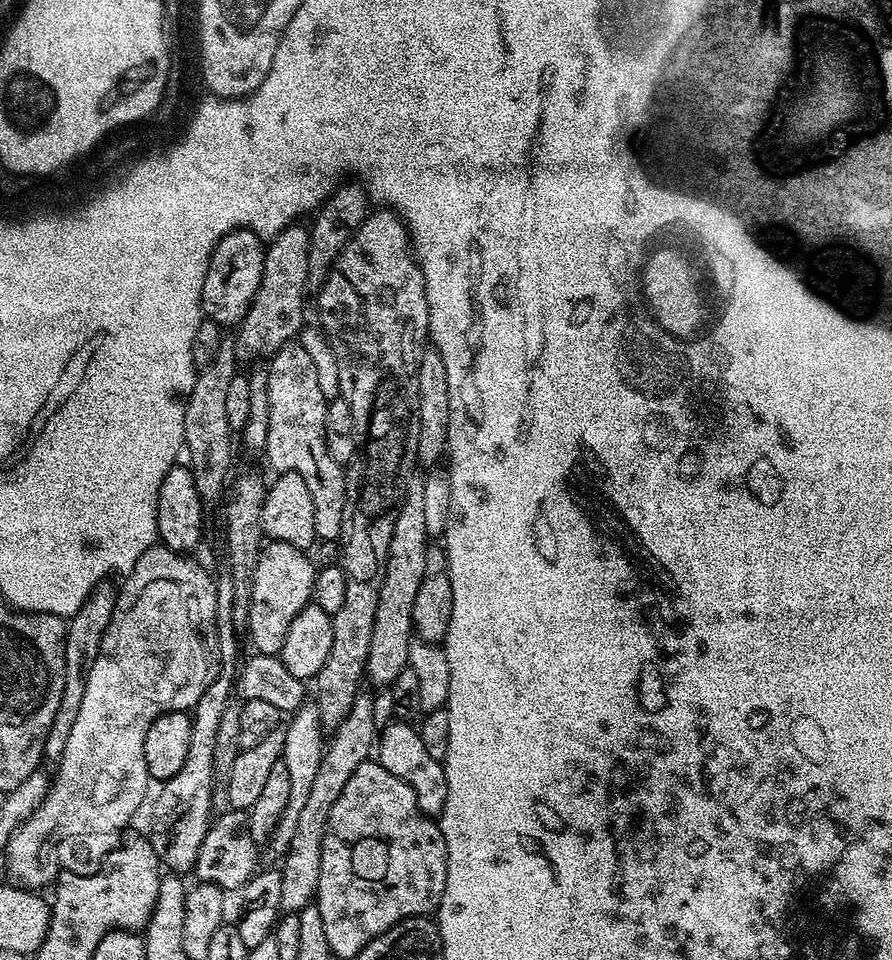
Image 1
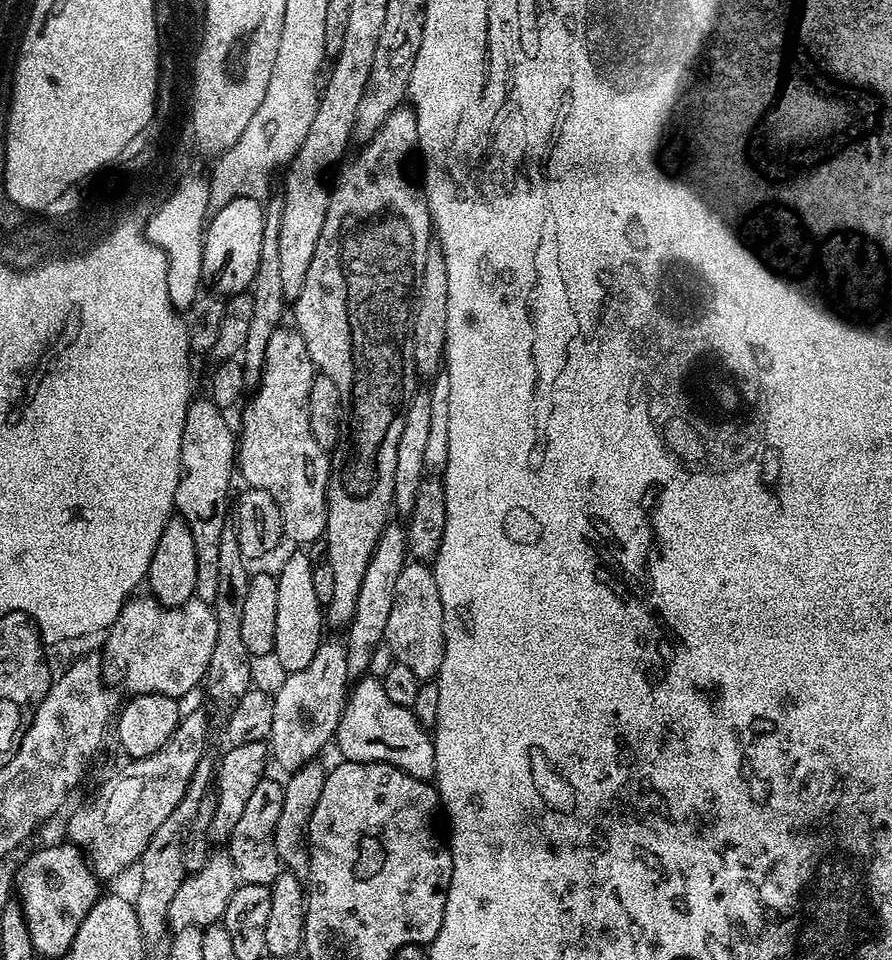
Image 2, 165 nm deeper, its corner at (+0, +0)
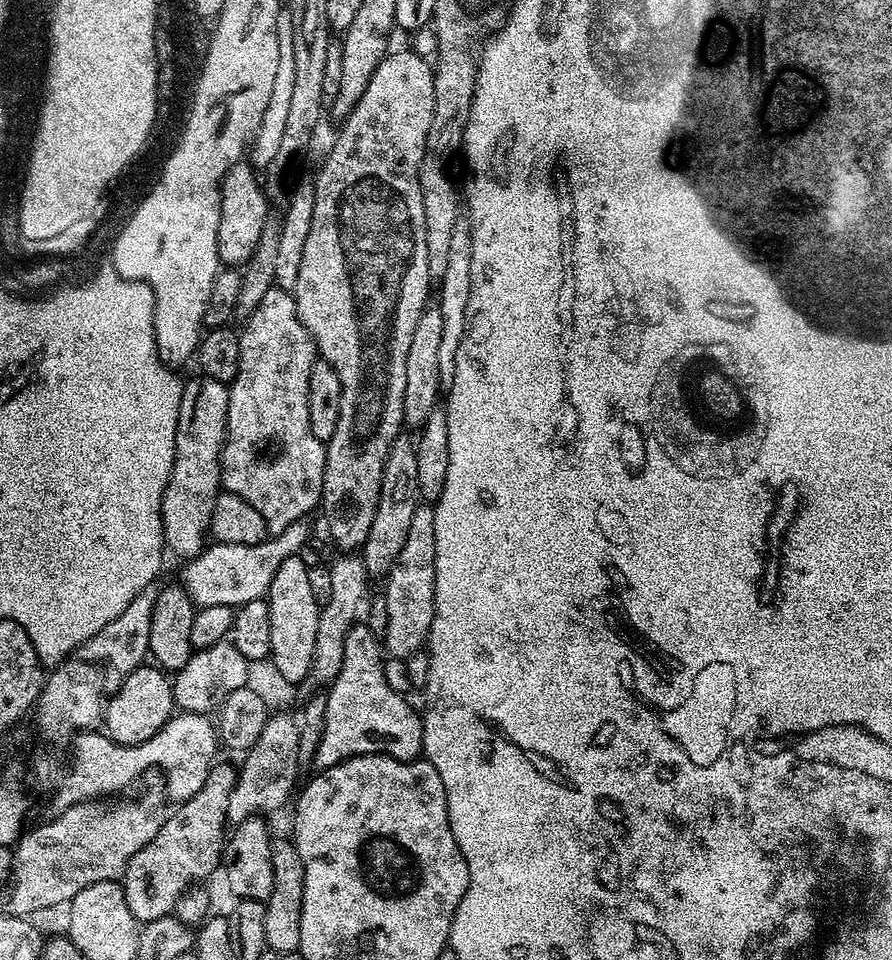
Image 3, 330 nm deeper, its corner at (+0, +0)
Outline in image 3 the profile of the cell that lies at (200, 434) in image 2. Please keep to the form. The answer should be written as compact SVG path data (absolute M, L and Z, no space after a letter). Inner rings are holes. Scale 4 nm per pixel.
M203 374L185 383L182 406L178 406L174 466L162 494L162 526L169 553L191 558L206 547L206 533L212 527L214 502L220 497L220 455L228 429L229 385Z

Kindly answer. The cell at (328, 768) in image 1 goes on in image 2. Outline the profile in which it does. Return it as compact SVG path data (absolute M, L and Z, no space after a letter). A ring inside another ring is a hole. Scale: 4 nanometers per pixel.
M389 522L378 538L378 546L374 546L370 566L366 566L366 578L362 578L362 590L358 590L358 607L354 609L354 618L346 629L348 640L344 649L349 677L363 677L368 672L374 648L385 641L386 621L390 619L390 606L394 606L394 582L398 582L398 574L402 574L408 559L408 533L405 525Z

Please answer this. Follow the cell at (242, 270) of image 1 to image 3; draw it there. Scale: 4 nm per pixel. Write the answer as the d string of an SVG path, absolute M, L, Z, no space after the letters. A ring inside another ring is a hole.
M241 162L233 166L224 176L220 185L220 221L218 222L218 254L224 266L243 266L254 254L254 246L258 246L258 238L262 238L262 226L270 214L270 201L264 191L261 177L254 171L253 165Z

